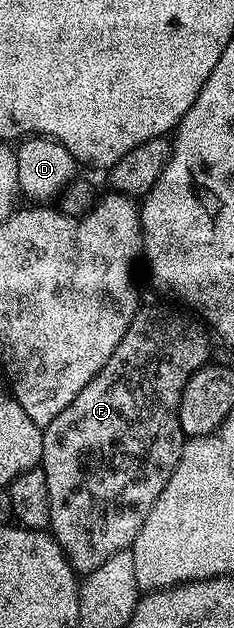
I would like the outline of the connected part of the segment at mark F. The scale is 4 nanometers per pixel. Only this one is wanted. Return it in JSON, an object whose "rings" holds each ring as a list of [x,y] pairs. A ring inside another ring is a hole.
{"rings":[[[141,305],[136,311],[134,320],[130,320],[130,326],[126,328],[126,336],[122,336],[122,340],[118,340],[118,348],[114,348],[110,360],[106,360],[106,364],[102,364],[100,371],[90,380],[90,384],[86,384],[86,388],[82,388],[82,392],[78,392],[78,396],[74,396],[74,400],[70,400],[70,404],[66,408],[62,408],[62,412],[58,412],[58,416],[54,416],[54,420],[50,420],[48,426],[43,427],[39,469],[46,472],[46,492],[50,492],[50,525],[48,528],[77,575],[90,574],[117,552],[131,547],[133,540],[141,531],[146,517],[150,516],[158,496],[162,496],[162,488],[166,488],[166,480],[170,480],[170,476],[178,464],[186,441],[186,436],[182,432],[178,420],[182,388],[186,388],[188,378],[194,376],[194,372],[198,372],[209,361],[209,331],[195,317],[184,314],[179,314],[176,310],[167,310],[164,306]]]}

